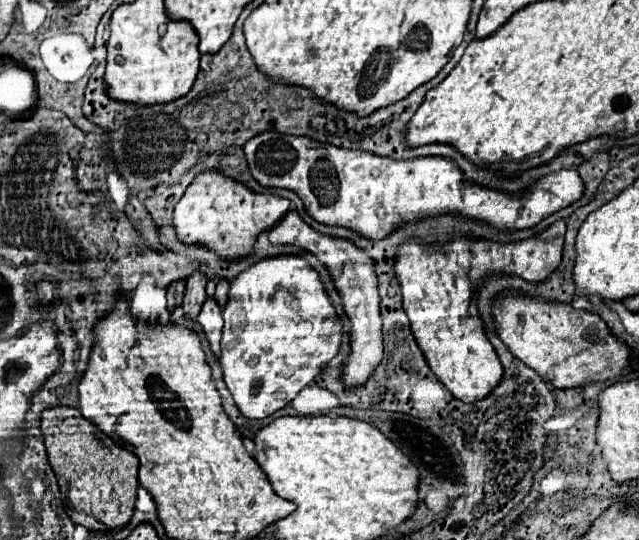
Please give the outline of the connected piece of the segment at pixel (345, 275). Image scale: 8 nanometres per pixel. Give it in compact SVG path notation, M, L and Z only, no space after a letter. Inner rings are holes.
M291 209L287 215L269 229L269 241L273 245L297 245L301 249L307 249L319 257L319 261L329 269L337 291L343 299L343 309L351 319L351 355L345 361L343 369L343 381L347 387L355 387L367 381L371 371L379 365L383 357L383 343L381 343L381 311L379 311L379 293L377 293L377 275L375 275L375 263L367 255L365 249L357 247L349 239L343 237L327 237L319 231L315 231L311 225L307 225L301 215Z

